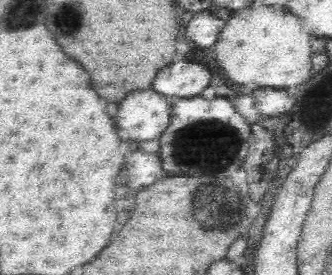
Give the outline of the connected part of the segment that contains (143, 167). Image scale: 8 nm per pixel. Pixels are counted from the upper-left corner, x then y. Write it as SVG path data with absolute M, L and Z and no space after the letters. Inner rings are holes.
M134 151L134 155L128 159L130 187L144 189L164 177L164 169L158 155L157 151Z

